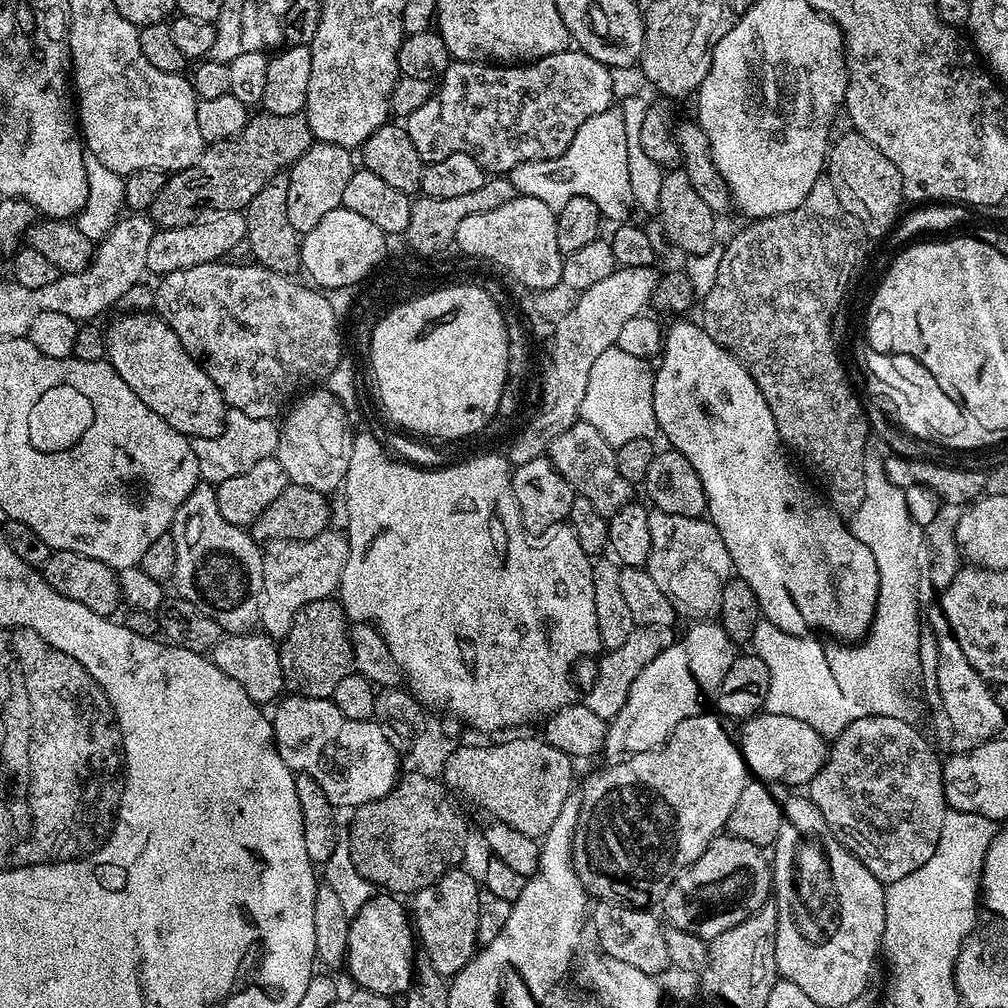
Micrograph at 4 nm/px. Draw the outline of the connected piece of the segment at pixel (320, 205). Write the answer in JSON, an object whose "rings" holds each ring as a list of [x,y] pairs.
{"rings":[[[314,142],[292,165],[287,173],[286,218],[290,218],[290,226],[294,226],[297,234],[314,230],[330,210],[341,207],[346,182],[350,182],[354,171],[352,156],[353,153],[342,146]]]}

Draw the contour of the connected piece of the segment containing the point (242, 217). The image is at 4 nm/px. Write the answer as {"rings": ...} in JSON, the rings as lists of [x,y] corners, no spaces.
{"rings":[[[222,210],[221,212],[203,212],[194,222],[177,228],[161,228],[150,238],[150,247],[146,250],[148,272],[165,276],[174,270],[186,270],[190,266],[214,264],[225,259],[227,252],[245,243],[248,234],[248,217],[243,211]]]}

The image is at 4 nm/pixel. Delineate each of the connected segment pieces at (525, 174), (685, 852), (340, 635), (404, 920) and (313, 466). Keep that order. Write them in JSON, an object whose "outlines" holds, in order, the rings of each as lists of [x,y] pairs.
{"outlines":[[[[613,106],[602,114],[594,114],[594,118],[586,118],[586,122],[578,126],[578,134],[572,147],[567,148],[561,156],[553,160],[522,162],[507,173],[507,178],[516,193],[538,198],[538,202],[546,202],[546,206],[554,210],[566,206],[570,198],[581,196],[594,202],[594,206],[598,206],[600,215],[605,221],[623,221],[627,217],[624,215],[627,214],[628,207],[632,208],[634,203],[627,166],[627,144],[622,110],[618,106]]],[[[704,710],[698,716],[686,718],[671,732],[668,741],[657,748],[655,752],[634,752],[617,759],[615,762],[609,763],[612,764],[609,768],[594,773],[585,782],[584,792],[582,791],[580,796],[580,826],[578,839],[574,845],[574,863],[578,878],[584,889],[588,891],[589,897],[595,898],[597,901],[613,900],[615,904],[627,904],[633,908],[659,905],[664,899],[666,890],[674,882],[674,878],[678,878],[678,874],[682,874],[682,870],[689,868],[704,853],[706,846],[710,846],[710,842],[725,831],[730,818],[730,810],[734,810],[734,805],[738,803],[742,790],[750,783],[750,773],[744,761],[744,755],[740,752],[739,743],[734,739],[733,733],[732,736],[728,733],[727,726],[729,727],[729,725],[719,715],[709,712]]],[[[336,598],[315,600],[292,620],[288,633],[279,641],[280,661],[285,681],[292,684],[297,693],[310,698],[327,700],[334,694],[334,686],[342,682],[354,670],[352,663],[352,643],[348,641],[349,625],[344,609]]],[[[374,894],[358,910],[358,914],[349,919],[350,934],[348,935],[348,954],[346,957],[346,972],[352,975],[357,989],[374,994],[382,994],[389,998],[399,997],[408,991],[414,975],[414,928],[410,923],[409,913],[399,904],[397,897],[392,894]]],[[[320,390],[305,391],[287,409],[288,417],[286,412],[284,424],[282,420],[279,425],[282,439],[276,447],[275,457],[280,461],[282,470],[286,470],[291,483],[306,486],[315,492],[332,494],[335,488],[337,491],[343,485],[346,478],[354,432],[348,429],[350,421],[338,398],[334,398],[334,394],[327,390],[316,391]]]]}

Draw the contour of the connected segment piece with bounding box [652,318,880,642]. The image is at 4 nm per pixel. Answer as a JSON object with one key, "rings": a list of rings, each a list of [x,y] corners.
{"rings":[[[688,318],[677,319],[680,321],[669,332],[667,329],[662,336],[662,351],[658,356],[660,365],[655,365],[652,378],[654,418],[659,435],[664,435],[672,443],[669,445],[686,457],[690,466],[694,466],[698,478],[702,480],[702,490],[708,499],[707,519],[712,521],[718,534],[722,534],[722,542],[726,542],[726,550],[730,550],[735,575],[744,580],[746,586],[750,586],[750,590],[754,590],[754,598],[758,598],[761,617],[769,620],[778,630],[795,636],[823,634],[836,642],[863,641],[872,628],[872,619],[876,613],[876,603],[878,602],[880,579],[878,578],[878,566],[874,562],[874,554],[854,535],[851,527],[846,523],[845,517],[839,516],[819,495],[816,497],[800,481],[799,474],[792,469],[793,461],[790,459],[784,443],[780,441],[778,426],[774,422],[774,414],[770,414],[770,406],[766,406],[766,398],[762,398],[762,390],[758,390],[754,378],[750,378],[746,366],[742,366],[742,362],[738,362],[738,358],[734,358],[732,352],[718,346],[718,342],[714,342],[714,338],[710,338],[710,334],[706,334],[699,323],[691,324],[690,321],[684,319]]]}

